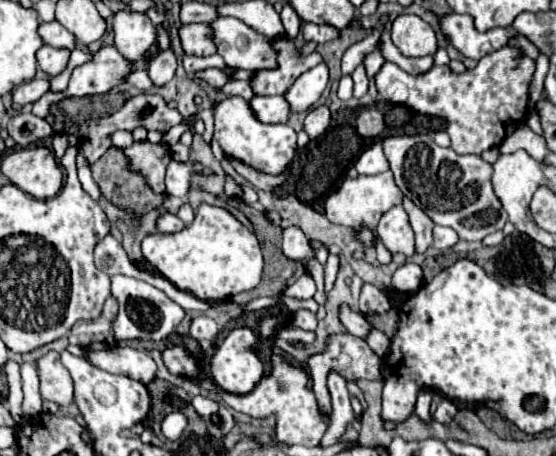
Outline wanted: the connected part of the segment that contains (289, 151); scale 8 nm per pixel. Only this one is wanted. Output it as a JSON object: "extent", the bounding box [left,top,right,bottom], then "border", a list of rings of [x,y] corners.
{"extent":[215,97,297,175],"border":[[[227,97],[215,107],[215,141],[223,147],[229,157],[251,165],[257,171],[277,175],[283,171],[295,157],[295,141],[297,135],[289,125],[265,125],[259,123],[249,107],[249,103],[241,97]]]}

